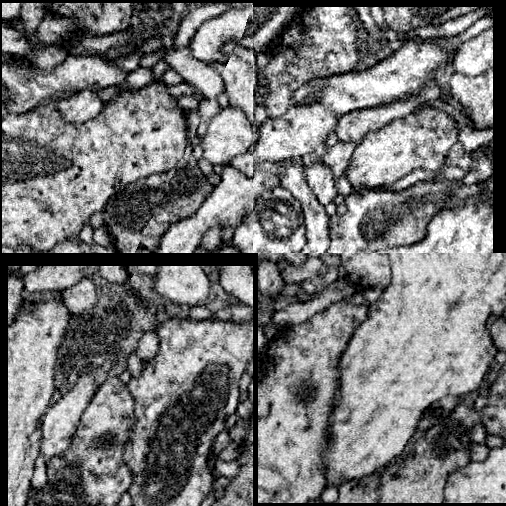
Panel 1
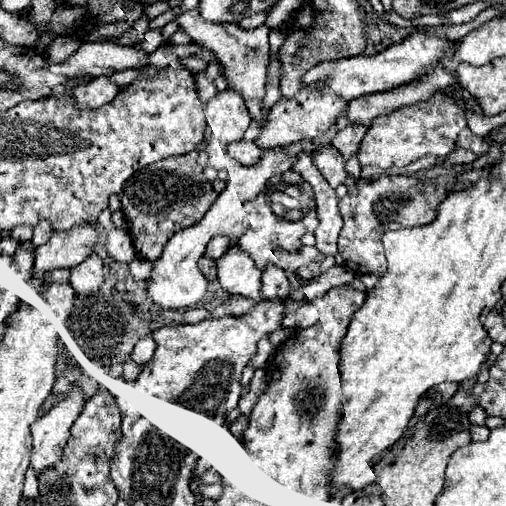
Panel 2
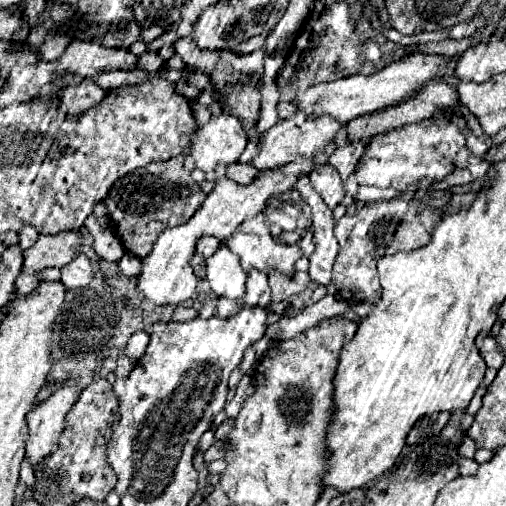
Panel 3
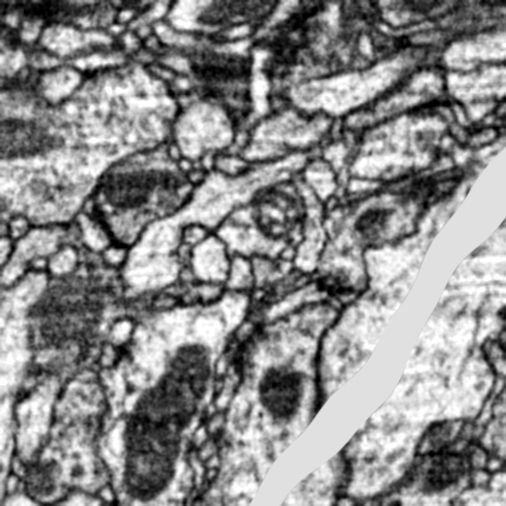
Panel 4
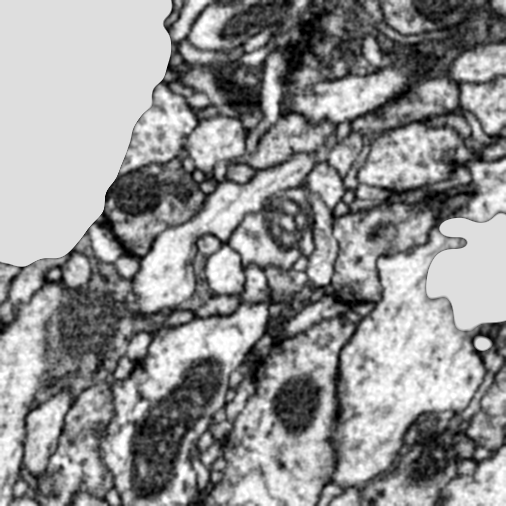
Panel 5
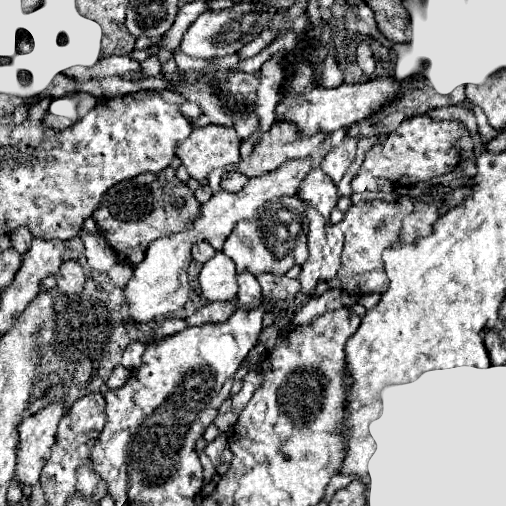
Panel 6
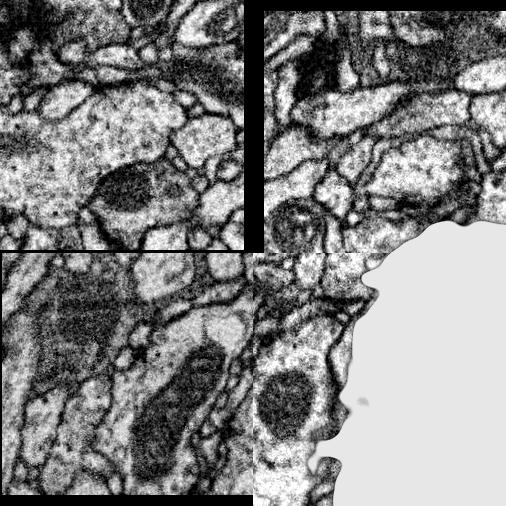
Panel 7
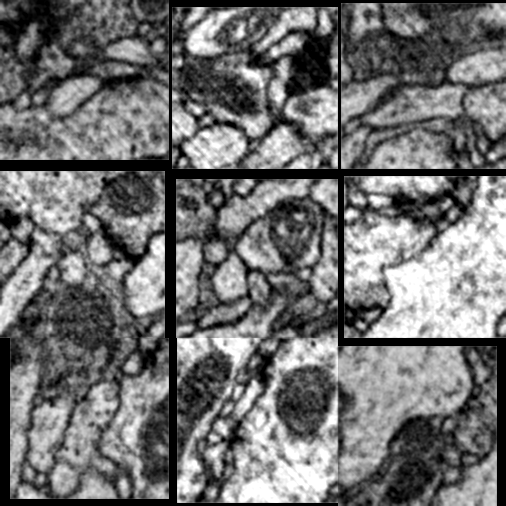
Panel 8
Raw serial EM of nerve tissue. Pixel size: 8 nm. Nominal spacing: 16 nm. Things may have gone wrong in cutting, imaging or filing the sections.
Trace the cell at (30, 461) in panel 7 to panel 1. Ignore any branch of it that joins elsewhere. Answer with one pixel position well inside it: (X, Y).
(60, 420)

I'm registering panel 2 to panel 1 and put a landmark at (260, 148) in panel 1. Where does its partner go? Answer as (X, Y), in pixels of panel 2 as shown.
(271, 131)

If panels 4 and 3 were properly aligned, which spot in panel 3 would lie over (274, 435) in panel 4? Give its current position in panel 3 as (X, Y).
(286, 444)

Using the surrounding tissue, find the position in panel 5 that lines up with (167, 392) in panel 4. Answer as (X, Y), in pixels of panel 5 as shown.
(177, 400)

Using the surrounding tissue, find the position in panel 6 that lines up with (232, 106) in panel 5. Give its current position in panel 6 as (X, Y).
(226, 114)

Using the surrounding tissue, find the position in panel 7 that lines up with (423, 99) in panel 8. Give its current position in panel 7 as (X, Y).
(429, 107)

